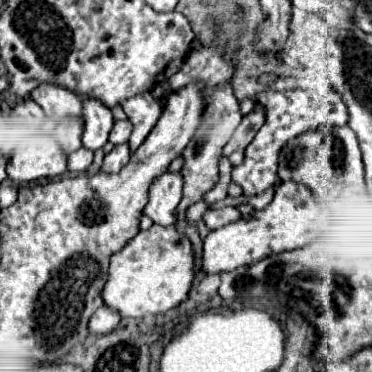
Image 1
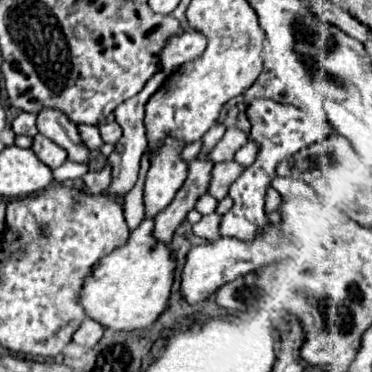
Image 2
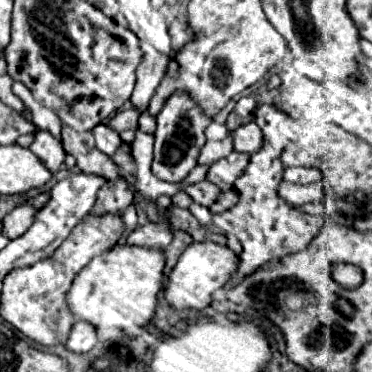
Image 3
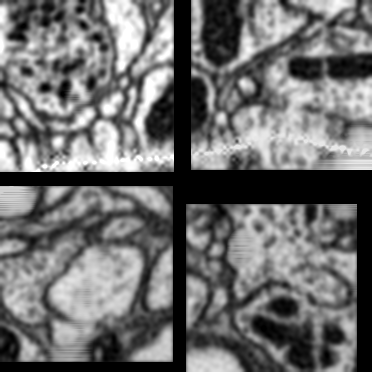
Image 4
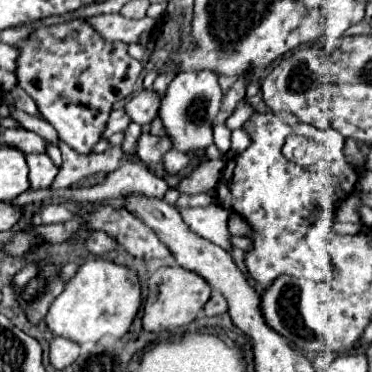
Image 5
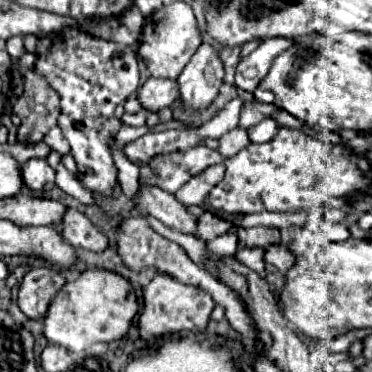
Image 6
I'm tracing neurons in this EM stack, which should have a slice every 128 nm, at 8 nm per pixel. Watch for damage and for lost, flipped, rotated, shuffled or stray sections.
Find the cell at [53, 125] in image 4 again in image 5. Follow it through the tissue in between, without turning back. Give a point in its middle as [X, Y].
[118, 123]

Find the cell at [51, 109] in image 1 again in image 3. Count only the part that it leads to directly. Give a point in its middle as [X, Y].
[90, 160]

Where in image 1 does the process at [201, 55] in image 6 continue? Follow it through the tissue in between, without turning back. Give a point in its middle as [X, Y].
[166, 193]

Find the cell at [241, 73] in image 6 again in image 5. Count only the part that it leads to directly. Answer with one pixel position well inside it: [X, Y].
[238, 119]

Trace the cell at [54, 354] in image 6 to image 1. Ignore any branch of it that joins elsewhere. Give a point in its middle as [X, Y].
[104, 320]

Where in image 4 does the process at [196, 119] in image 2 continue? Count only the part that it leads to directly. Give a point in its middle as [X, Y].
[229, 19]

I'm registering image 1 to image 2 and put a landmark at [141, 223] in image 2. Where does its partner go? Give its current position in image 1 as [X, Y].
[146, 217]

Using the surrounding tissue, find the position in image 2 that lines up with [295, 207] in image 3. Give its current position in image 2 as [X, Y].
[291, 214]

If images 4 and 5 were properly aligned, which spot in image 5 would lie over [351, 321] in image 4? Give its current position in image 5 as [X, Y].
[360, 305]

